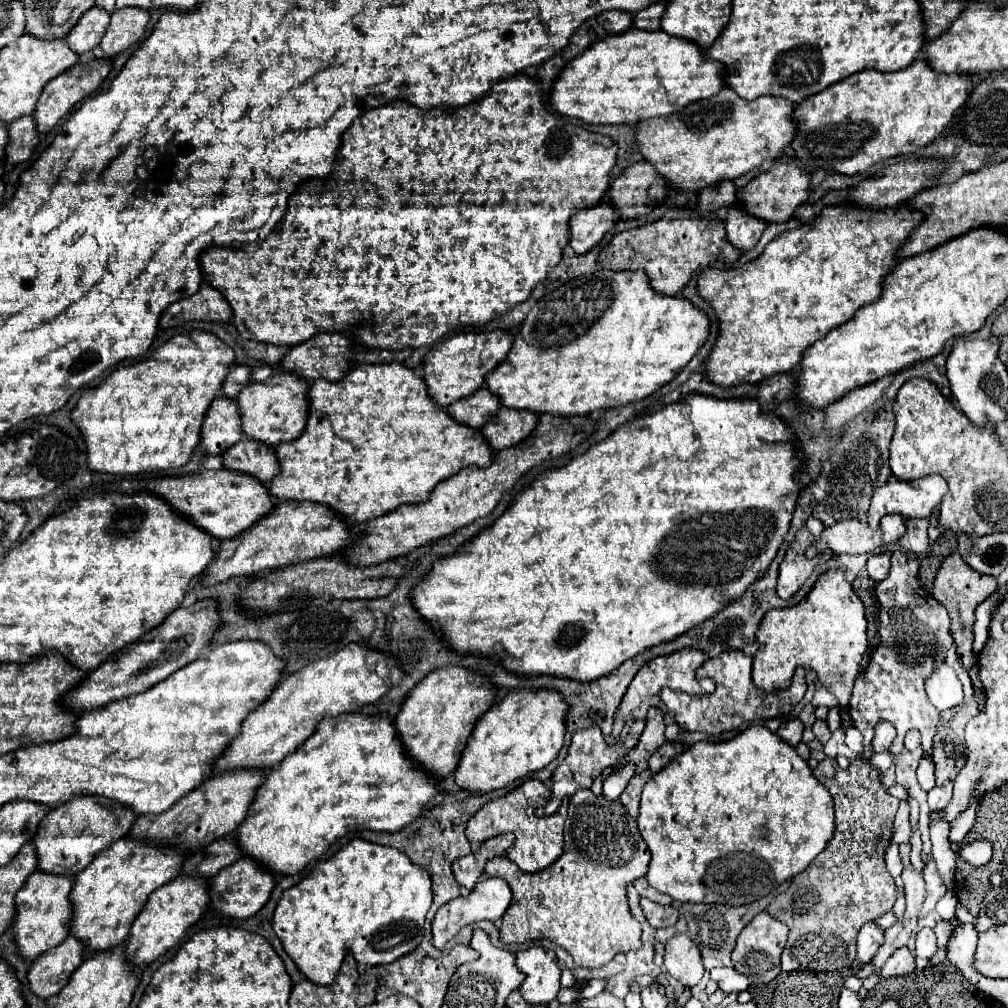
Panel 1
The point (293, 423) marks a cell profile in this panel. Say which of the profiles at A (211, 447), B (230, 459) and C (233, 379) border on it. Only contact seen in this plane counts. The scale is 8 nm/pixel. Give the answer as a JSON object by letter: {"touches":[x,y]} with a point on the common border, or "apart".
{"A":{"touches":[240,418]},"B":{"touches":[259,441]},"C":{"touches":[241,390]}}

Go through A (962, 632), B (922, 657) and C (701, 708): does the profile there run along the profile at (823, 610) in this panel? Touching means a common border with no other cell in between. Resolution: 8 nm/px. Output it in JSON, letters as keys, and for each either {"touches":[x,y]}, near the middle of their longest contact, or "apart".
{"A":"apart","B":{"touches":[852,690]},"C":{"touches":[770,692]}}

